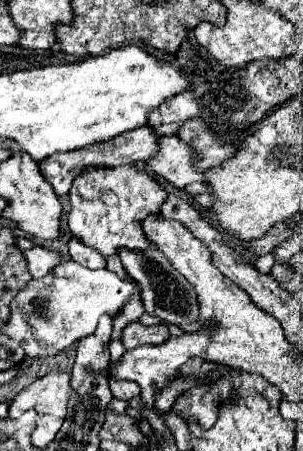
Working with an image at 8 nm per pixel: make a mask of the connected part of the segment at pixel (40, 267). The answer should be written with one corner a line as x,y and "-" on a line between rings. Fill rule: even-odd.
33,247
33,249
27,249
23,253
25,253
29,273
33,277
45,277
57,263
61,263
61,257
55,251
49,251
49,249

